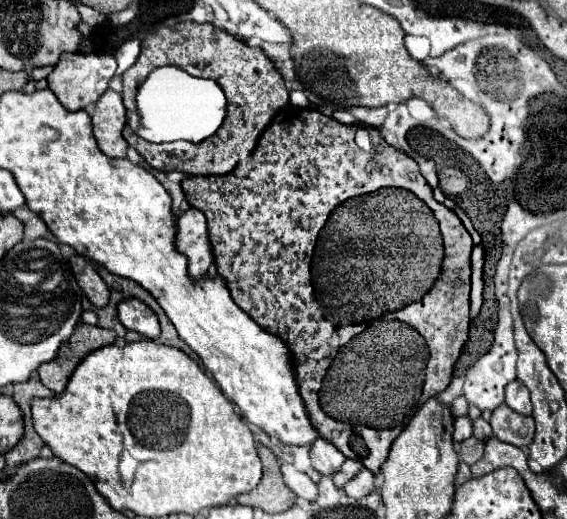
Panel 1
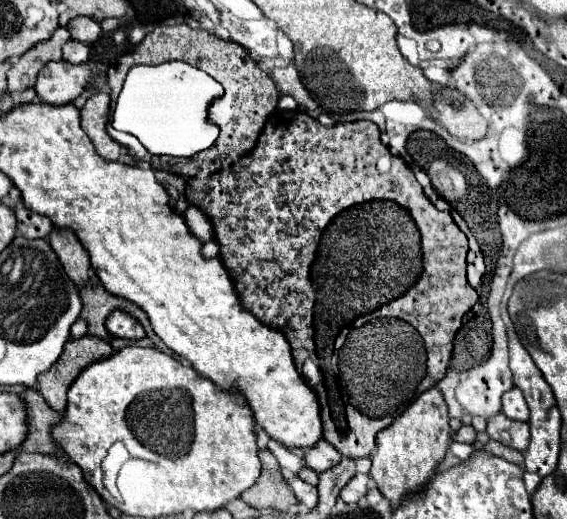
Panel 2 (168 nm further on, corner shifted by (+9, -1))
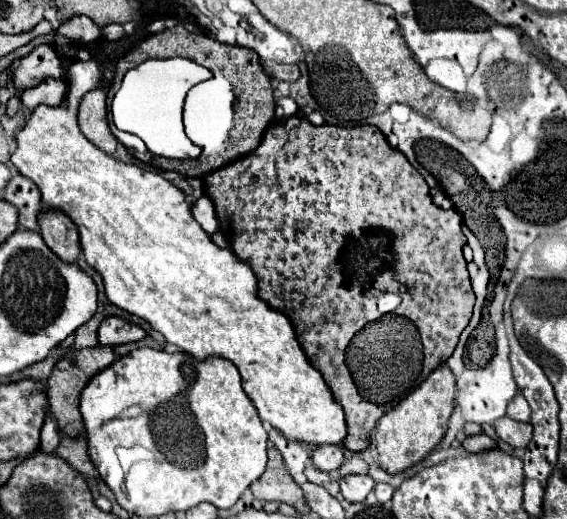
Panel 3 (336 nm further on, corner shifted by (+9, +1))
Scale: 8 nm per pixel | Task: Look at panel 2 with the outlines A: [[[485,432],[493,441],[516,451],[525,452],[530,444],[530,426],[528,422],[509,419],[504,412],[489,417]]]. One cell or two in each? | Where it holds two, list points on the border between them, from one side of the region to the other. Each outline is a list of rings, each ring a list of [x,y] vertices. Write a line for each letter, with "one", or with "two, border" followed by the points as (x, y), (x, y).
A: one

